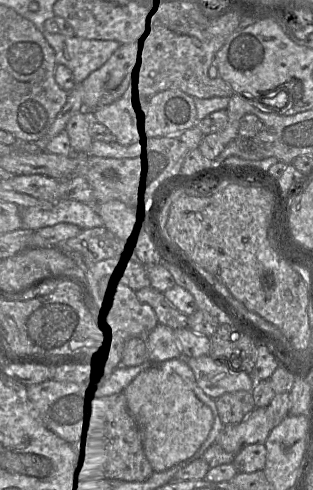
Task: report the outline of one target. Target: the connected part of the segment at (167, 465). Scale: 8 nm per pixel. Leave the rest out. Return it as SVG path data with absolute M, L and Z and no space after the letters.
M152 365L142 371L125 390L129 411L136 421L145 454L155 472L165 472L190 459L210 434L214 416L186 381L171 369Z

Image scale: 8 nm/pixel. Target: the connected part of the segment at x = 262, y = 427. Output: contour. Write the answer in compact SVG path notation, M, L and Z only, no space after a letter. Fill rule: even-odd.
M255 408L241 422L225 425L216 443L225 451L236 455L246 445L265 443L273 428L267 408Z

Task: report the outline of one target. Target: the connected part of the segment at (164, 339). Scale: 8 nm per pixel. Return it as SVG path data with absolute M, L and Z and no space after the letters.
M159 323L146 336L146 342L152 363L162 363L182 357L182 353L176 342L175 330L167 325Z

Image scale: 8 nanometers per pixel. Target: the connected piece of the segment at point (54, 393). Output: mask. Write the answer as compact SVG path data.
M49 379L37 385L29 386L27 394L37 419L44 427L69 443L79 441L87 428L93 409L93 403L87 389L75 383Z

